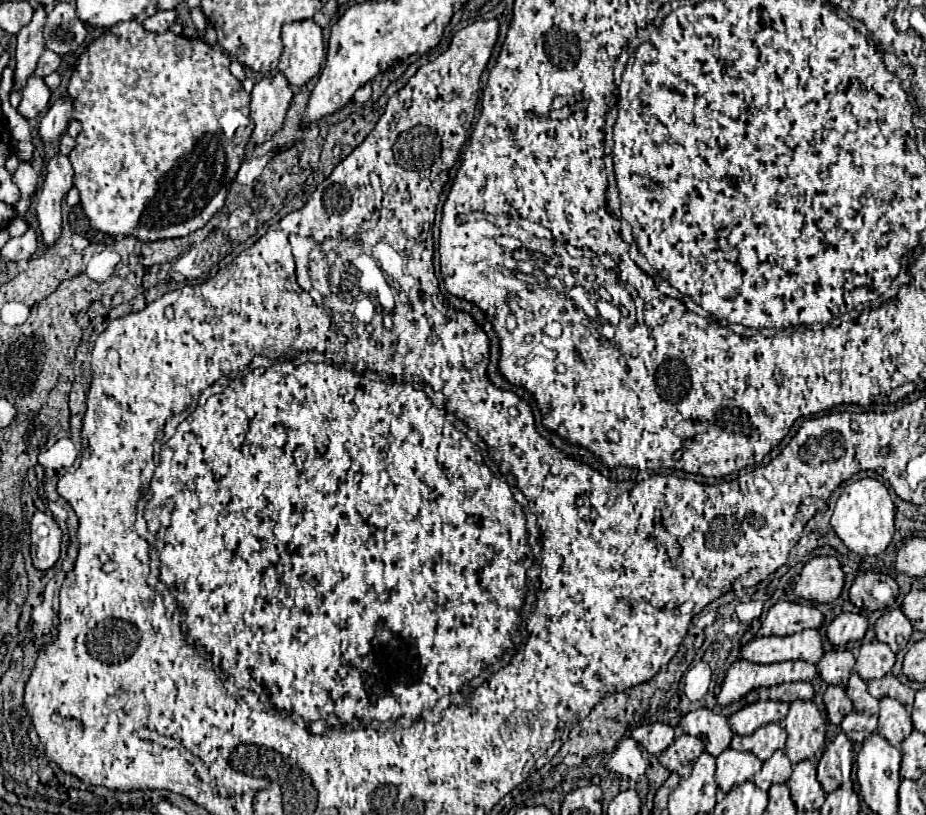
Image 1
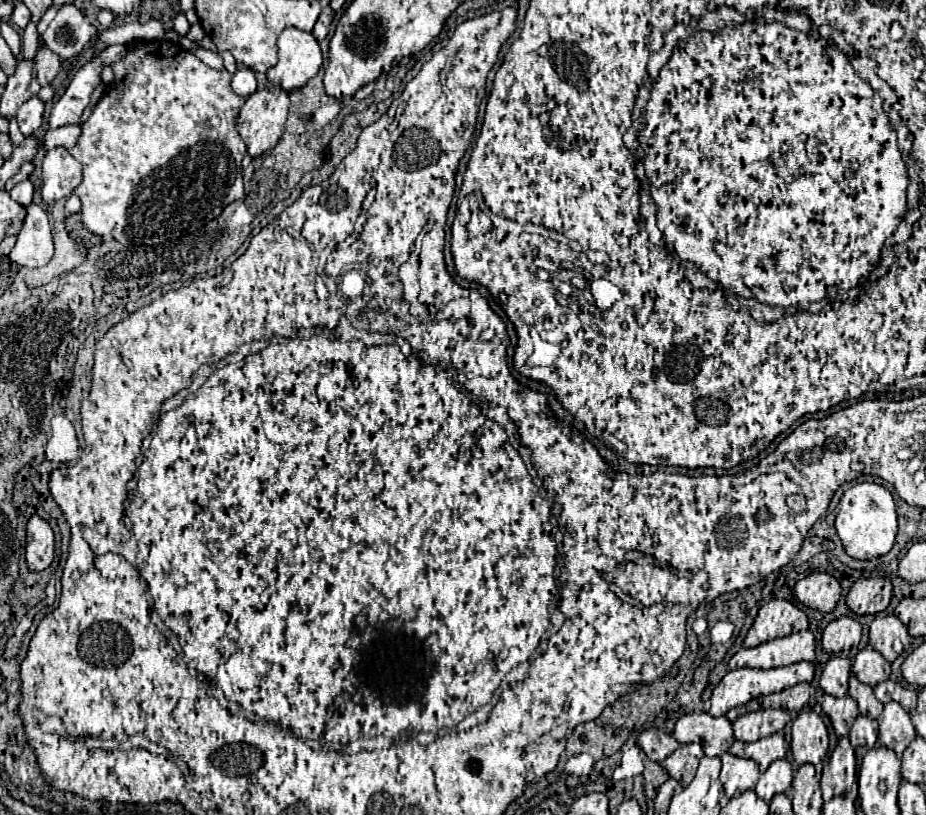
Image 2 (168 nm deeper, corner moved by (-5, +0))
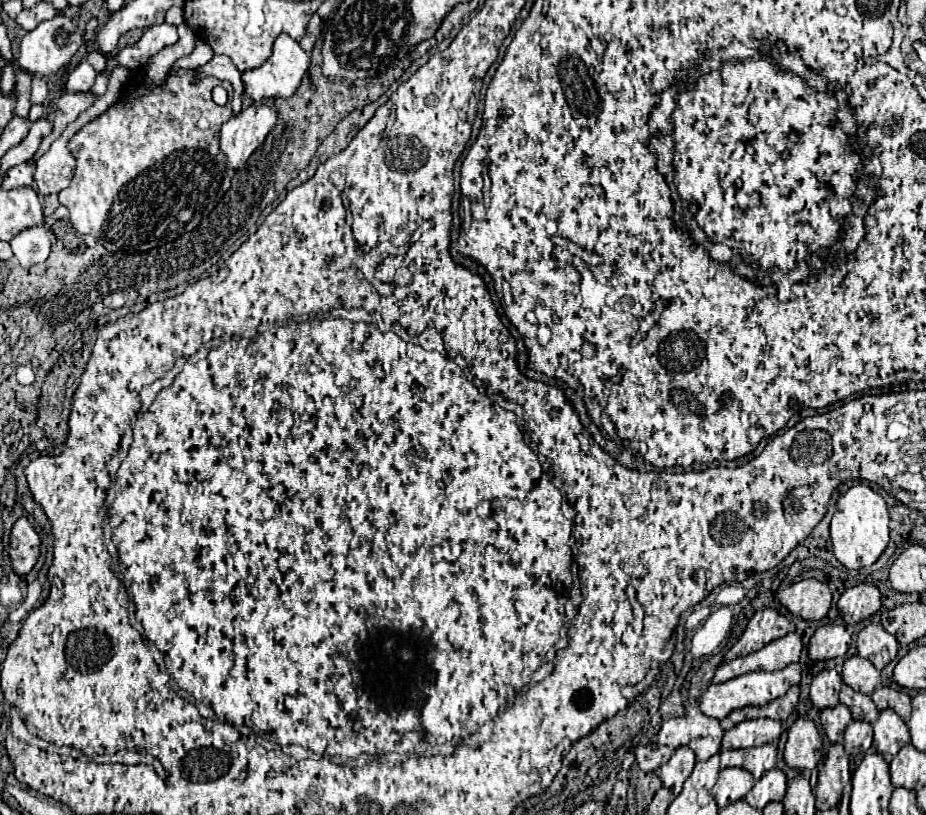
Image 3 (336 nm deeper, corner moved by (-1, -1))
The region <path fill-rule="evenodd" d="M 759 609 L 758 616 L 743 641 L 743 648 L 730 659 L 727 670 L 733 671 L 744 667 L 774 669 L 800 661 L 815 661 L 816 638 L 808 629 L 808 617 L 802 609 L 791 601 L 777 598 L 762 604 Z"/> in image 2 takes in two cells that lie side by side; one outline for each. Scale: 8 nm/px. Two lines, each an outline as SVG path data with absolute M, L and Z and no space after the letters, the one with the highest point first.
M771 599L762 604L743 643L743 648L757 647L761 643L787 637L797 631L808 629L806 613L785 599Z
M809 629L797 631L787 637L771 639L753 648L741 648L730 659L727 670L744 667L774 669L800 661L815 661L816 638Z

